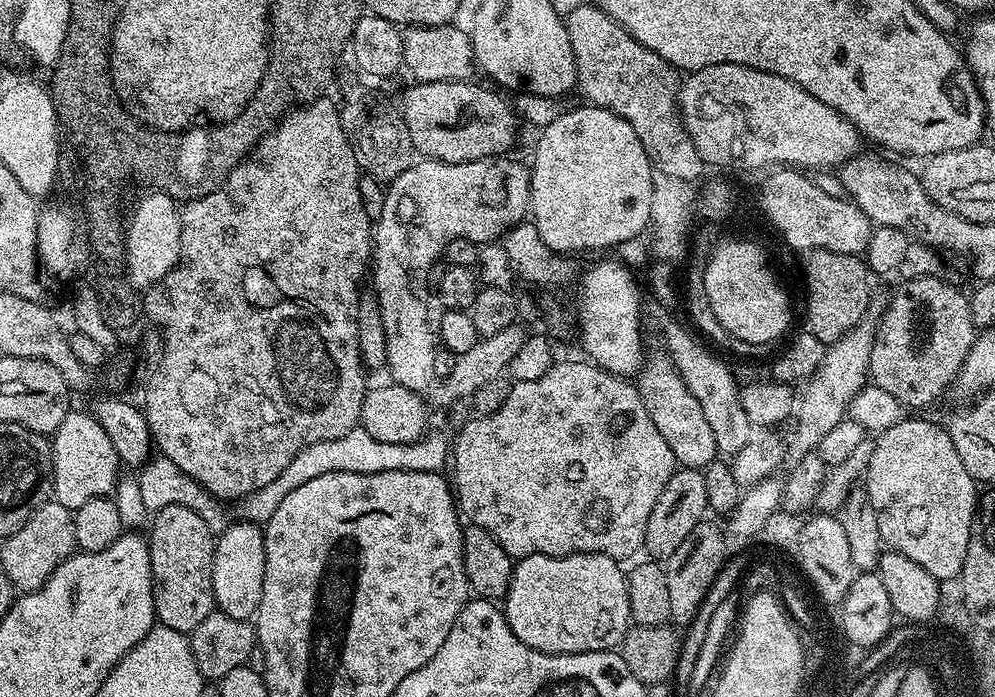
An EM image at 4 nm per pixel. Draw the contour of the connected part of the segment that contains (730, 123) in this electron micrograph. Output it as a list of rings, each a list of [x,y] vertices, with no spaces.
[[[719,64],[691,73],[681,83],[678,103],[684,129],[695,137],[704,157],[716,161],[720,168],[728,168],[730,161],[739,157],[743,162],[752,159],[756,168],[776,164],[772,166],[787,166],[792,170],[836,170],[857,155],[859,148],[856,147],[862,144],[862,137],[851,122],[830,106],[818,102],[818,98],[806,94],[802,86],[786,78],[778,78],[778,74],[766,74],[766,70],[754,70],[750,66]]]

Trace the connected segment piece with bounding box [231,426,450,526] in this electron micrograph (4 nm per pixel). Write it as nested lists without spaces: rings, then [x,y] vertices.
[[[362,427],[351,428],[342,438],[330,438],[322,442],[314,442],[298,454],[274,482],[266,482],[262,490],[248,492],[247,495],[239,497],[231,505],[232,512],[237,521],[249,524],[267,524],[269,518],[278,510],[282,498],[290,494],[290,490],[298,490],[310,478],[318,478],[322,474],[334,474],[335,472],[353,472],[354,474],[378,474],[390,470],[418,470],[419,472],[440,472],[450,460],[450,440],[440,432],[429,431],[427,434],[415,440],[412,444],[395,444],[394,442],[378,442],[372,440],[370,434]]]

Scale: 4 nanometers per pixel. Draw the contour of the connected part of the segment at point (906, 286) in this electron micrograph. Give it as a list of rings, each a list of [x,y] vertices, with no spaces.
[[[939,275],[923,276],[913,280],[904,280],[901,288],[888,300],[888,309],[880,320],[880,328],[875,329],[876,337],[870,350],[871,383],[877,384],[886,394],[894,394],[905,409],[924,408],[932,404],[944,391],[951,389],[956,383],[956,375],[966,362],[966,354],[970,354],[978,329],[972,320],[968,296],[958,289],[940,280]]]

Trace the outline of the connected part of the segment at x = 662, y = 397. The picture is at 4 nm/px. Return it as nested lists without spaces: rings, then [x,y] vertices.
[[[665,351],[651,353],[645,359],[637,375],[636,385],[646,412],[681,467],[703,470],[717,459],[717,442],[711,433],[710,422]]]

